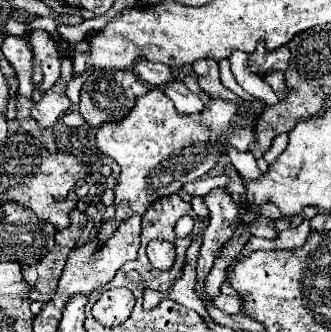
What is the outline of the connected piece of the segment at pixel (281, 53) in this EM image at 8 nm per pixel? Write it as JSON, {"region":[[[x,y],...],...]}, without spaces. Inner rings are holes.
{"region":[[[257,44],[257,50],[249,58],[249,68],[251,72],[265,74],[271,70],[285,70],[289,64],[289,48],[281,46],[275,50],[267,50],[265,44]]]}

